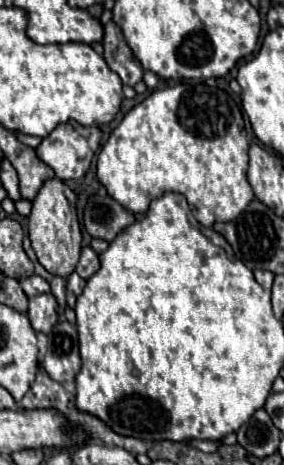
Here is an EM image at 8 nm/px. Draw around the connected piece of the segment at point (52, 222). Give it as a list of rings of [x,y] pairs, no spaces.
[[[49,178],[39,188],[33,208],[29,214],[29,240],[37,254],[37,260],[51,272],[59,276],[69,276],[77,262],[81,250],[81,226],[77,216],[77,194],[59,178]]]

